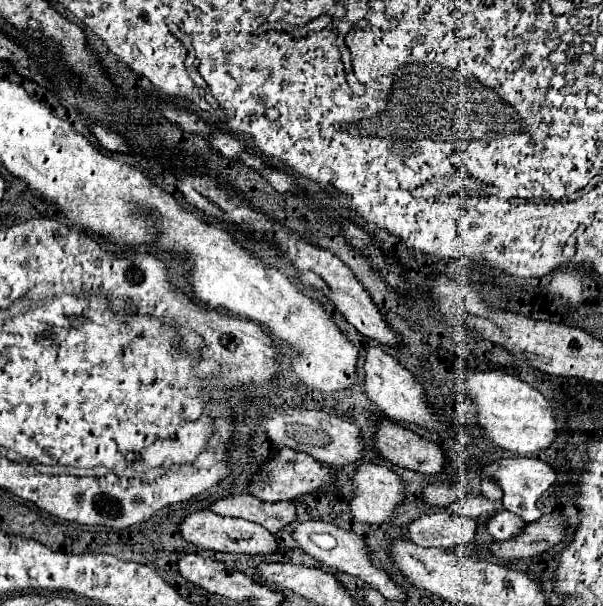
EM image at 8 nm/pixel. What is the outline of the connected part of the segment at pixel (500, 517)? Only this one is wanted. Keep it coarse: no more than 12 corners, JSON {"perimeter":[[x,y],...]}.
{"perimeter":[[507,510],[485,520],[495,540],[507,540],[523,528],[523,520]]}

